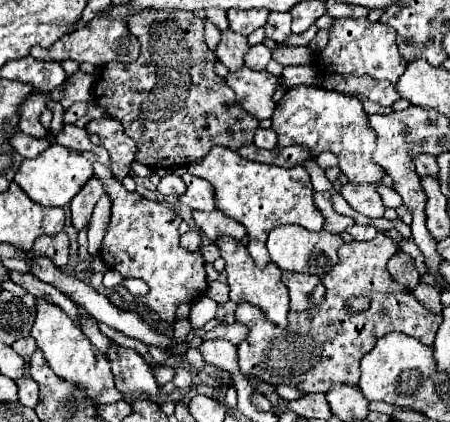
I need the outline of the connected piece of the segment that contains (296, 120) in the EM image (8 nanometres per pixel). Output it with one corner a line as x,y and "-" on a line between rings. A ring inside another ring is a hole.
296,85
278,101
272,115
272,129
278,133
278,147
298,143
316,153
332,151
340,159
338,167
356,185
380,183
384,177
384,169
380,169
380,165
374,165
370,159
376,145
376,133
366,123
362,103
354,97
338,91
326,91
320,87

